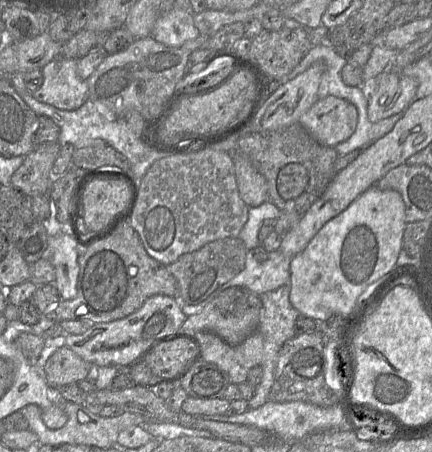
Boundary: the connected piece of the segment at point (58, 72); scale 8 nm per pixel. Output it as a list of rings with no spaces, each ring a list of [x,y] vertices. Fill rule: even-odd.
[[[57,57],[42,68],[43,83],[31,93],[39,102],[72,111],[89,98],[87,81],[77,73],[77,60]]]

